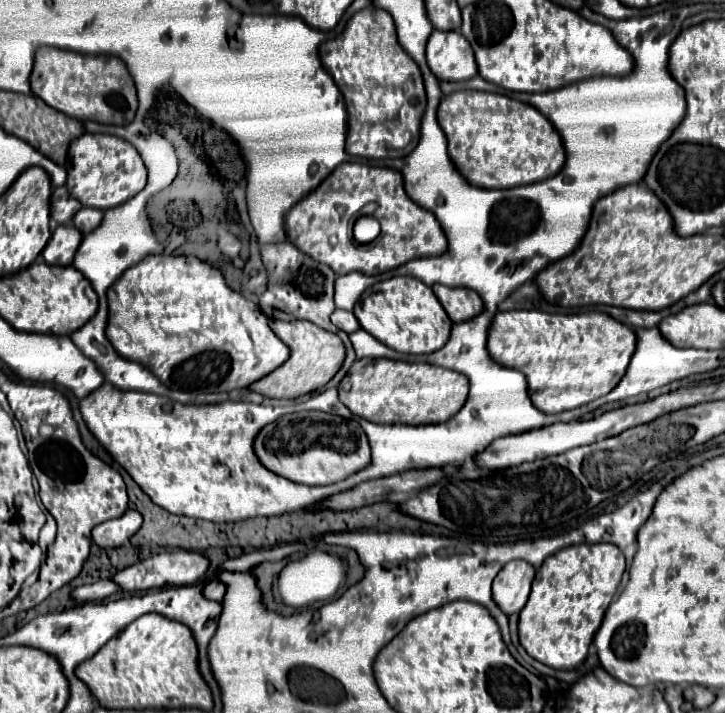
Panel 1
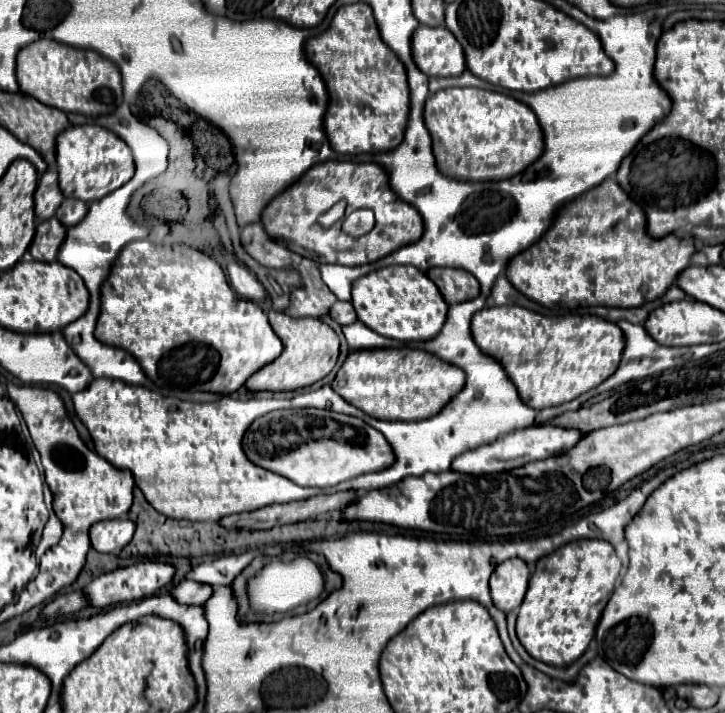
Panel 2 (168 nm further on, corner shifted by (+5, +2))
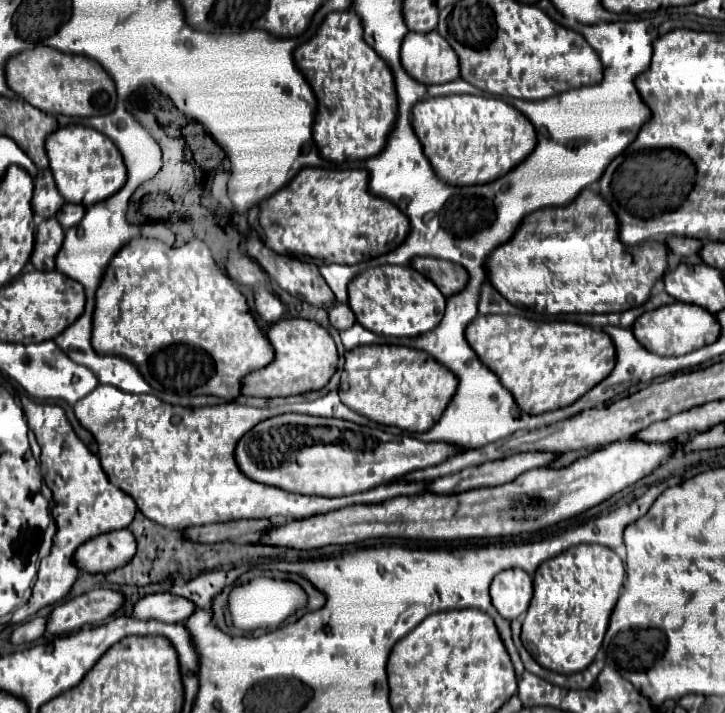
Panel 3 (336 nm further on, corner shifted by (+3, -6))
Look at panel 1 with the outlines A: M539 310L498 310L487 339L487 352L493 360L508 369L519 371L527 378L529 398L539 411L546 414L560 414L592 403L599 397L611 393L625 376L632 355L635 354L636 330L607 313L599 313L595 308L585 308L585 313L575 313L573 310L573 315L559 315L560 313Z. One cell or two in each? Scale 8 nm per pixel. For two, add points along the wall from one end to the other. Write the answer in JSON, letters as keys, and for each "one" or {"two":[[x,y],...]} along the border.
{"A":"one"}

